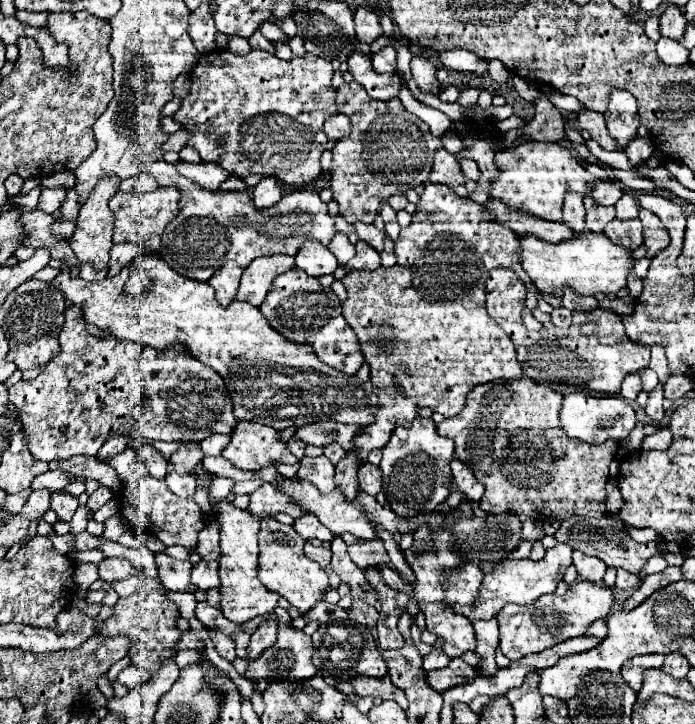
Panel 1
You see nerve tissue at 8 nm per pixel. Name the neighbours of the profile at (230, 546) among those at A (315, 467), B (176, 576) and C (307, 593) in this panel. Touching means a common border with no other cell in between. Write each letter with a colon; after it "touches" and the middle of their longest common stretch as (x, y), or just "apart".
A: apart
B: apart
C: touches (260, 579)

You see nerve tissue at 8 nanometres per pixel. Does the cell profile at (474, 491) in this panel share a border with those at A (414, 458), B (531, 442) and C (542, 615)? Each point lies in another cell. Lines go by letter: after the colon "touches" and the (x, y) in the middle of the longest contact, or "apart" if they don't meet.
A: touches (449, 468)
B: touches (473, 474)
C: apart

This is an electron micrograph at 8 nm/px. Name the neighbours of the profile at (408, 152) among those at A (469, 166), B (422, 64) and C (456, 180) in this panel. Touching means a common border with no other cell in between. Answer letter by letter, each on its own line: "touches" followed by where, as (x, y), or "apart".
A: apart
B: apart
C: touches (433, 161)

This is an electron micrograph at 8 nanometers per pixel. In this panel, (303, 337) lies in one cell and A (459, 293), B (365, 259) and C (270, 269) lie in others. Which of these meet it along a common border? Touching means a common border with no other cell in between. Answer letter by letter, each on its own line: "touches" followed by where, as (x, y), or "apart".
A: touches (353, 330)
B: apart
C: touches (272, 284)

